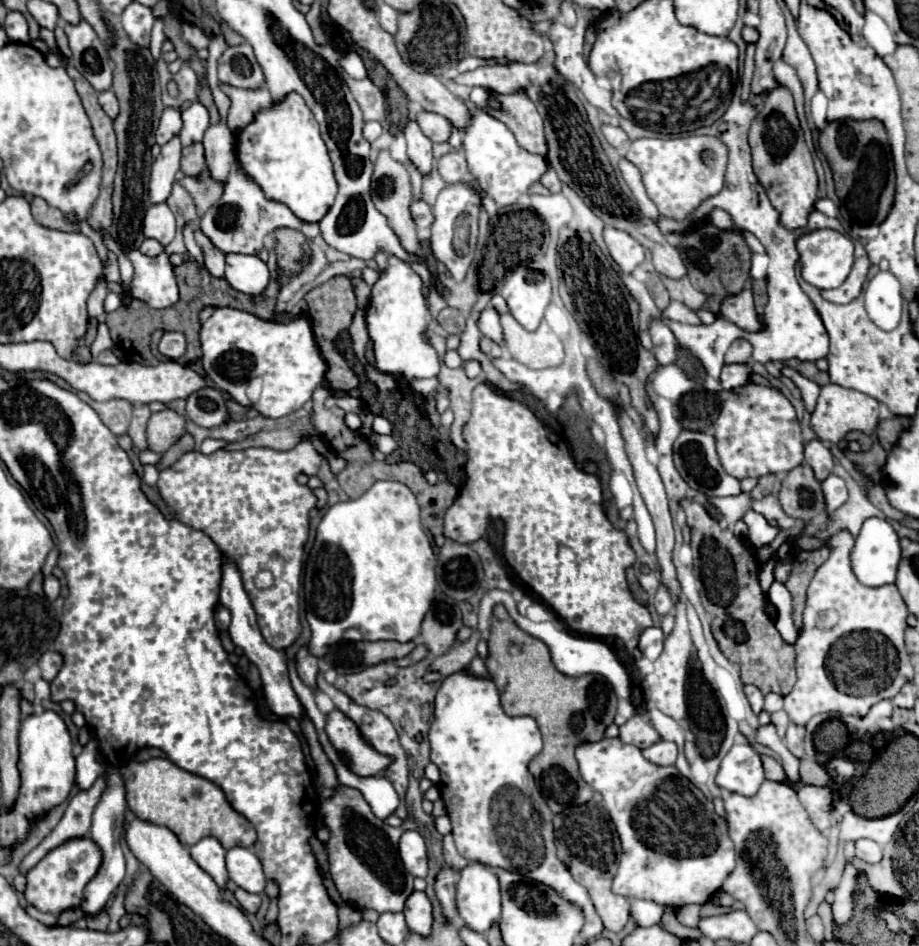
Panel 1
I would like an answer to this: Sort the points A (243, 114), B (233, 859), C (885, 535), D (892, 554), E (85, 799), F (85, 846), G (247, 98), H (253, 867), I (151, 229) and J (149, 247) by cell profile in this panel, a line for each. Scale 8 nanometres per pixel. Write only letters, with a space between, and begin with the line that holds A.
A G
B H
C D
E
F
I
J

